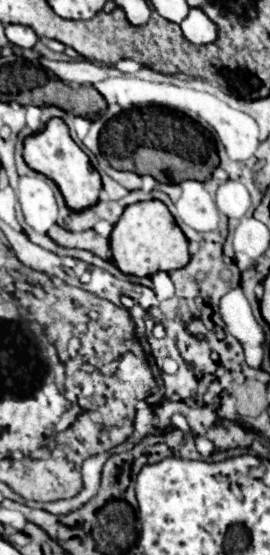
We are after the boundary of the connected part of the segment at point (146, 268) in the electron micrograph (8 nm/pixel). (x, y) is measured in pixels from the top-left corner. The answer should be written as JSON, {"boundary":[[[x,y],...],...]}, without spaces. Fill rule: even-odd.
{"boundary":[[[160,200],[132,204],[124,210],[110,234],[112,262],[122,274],[152,276],[156,272],[172,272],[184,268],[190,262],[188,240],[176,226],[170,210]]]}

